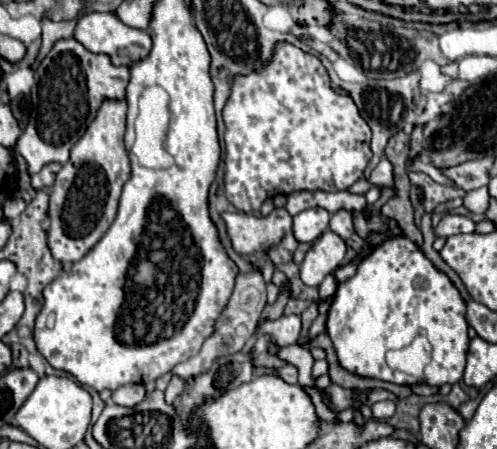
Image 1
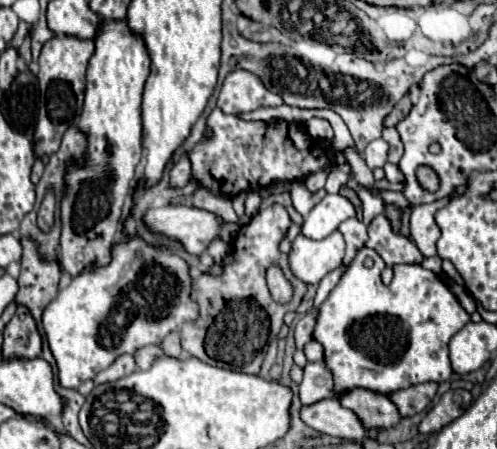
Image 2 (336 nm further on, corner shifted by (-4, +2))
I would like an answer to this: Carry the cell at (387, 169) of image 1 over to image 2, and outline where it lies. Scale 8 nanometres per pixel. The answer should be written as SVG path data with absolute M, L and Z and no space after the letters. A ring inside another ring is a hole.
M382 138L370 142L364 150L364 160L366 160L370 170L384 168L384 164L388 162L388 144Z

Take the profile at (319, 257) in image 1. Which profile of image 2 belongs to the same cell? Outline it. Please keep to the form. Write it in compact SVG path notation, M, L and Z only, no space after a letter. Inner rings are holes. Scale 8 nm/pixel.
M336 230L324 240L298 236L290 250L292 272L306 284L318 284L328 272L338 268L344 258L344 238Z

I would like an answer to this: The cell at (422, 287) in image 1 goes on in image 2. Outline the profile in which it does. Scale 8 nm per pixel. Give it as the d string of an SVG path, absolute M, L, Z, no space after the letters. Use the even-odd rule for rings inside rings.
M362 248L320 306L314 338L324 346L324 362L334 376L336 394L354 388L390 394L422 382L444 382L454 374L448 358L448 342L470 322L470 314L462 308L452 290L420 264L394 264L390 284L382 282L384 266L384 260L374 250ZM366 260L372 260L372 266L368 266Z

